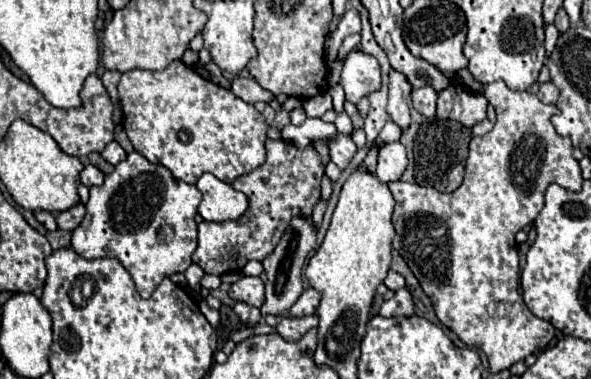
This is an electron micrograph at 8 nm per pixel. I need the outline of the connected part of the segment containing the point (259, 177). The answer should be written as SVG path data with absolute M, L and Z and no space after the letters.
M267 140L267 160L253 172L239 176L233 186L249 198L249 210L239 220L201 222L199 246L193 252L193 262L207 274L239 272L249 260L263 260L277 246L283 230L297 214L309 216L321 196L323 164L319 154L307 146L303 150L285 140Z

